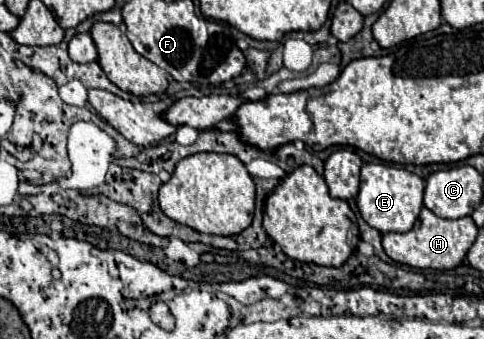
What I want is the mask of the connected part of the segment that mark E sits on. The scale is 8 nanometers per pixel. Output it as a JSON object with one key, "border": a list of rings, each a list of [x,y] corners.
{"border":[[[363,164],[357,208],[363,220],[381,234],[407,232],[413,228],[423,208],[423,180],[417,174],[393,164]]]}

